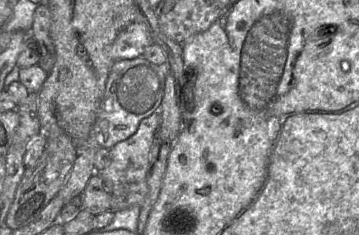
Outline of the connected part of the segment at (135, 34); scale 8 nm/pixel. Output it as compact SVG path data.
M132 23L116 37L111 48L111 57L114 61L134 59L142 56L150 45L152 39L146 26L142 23Z

